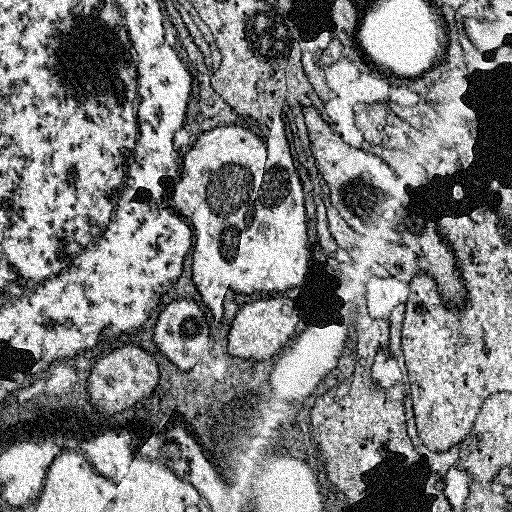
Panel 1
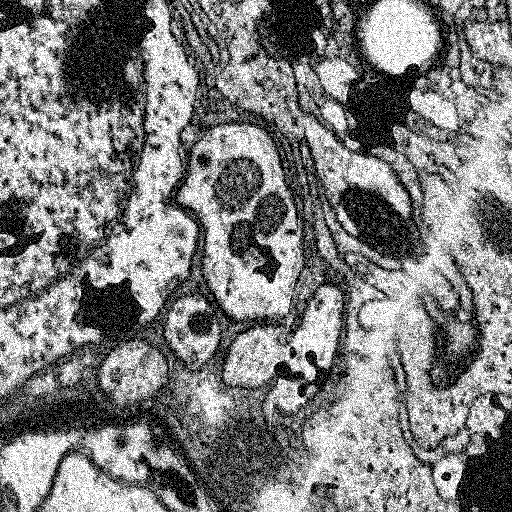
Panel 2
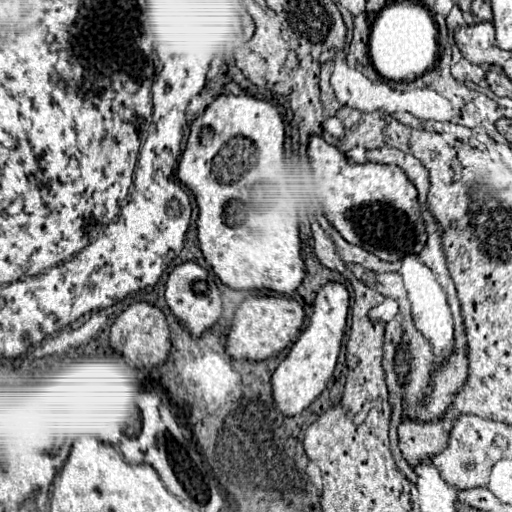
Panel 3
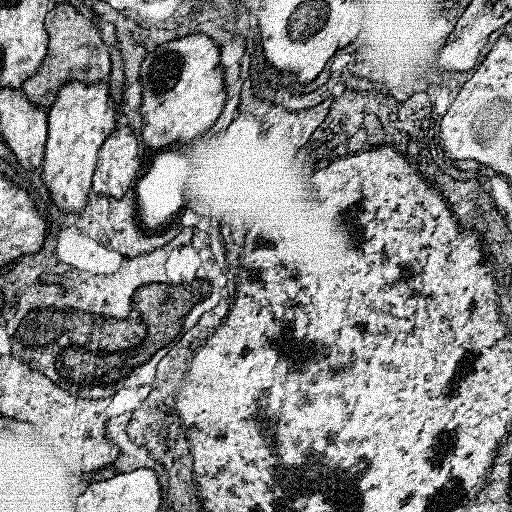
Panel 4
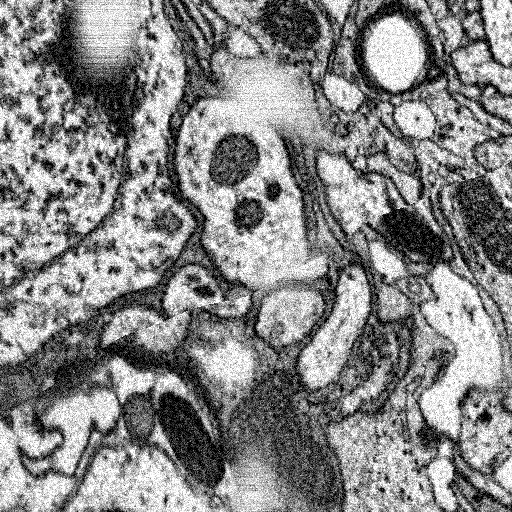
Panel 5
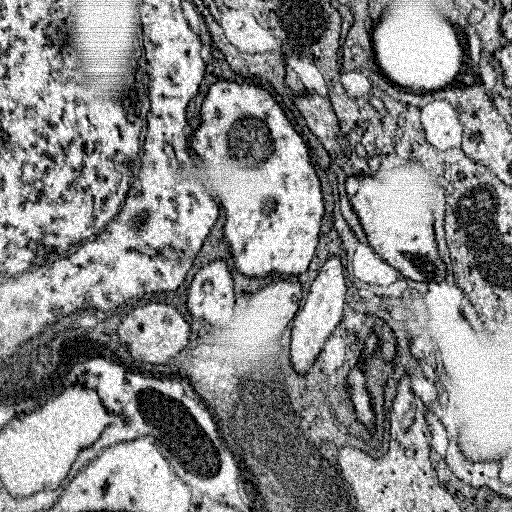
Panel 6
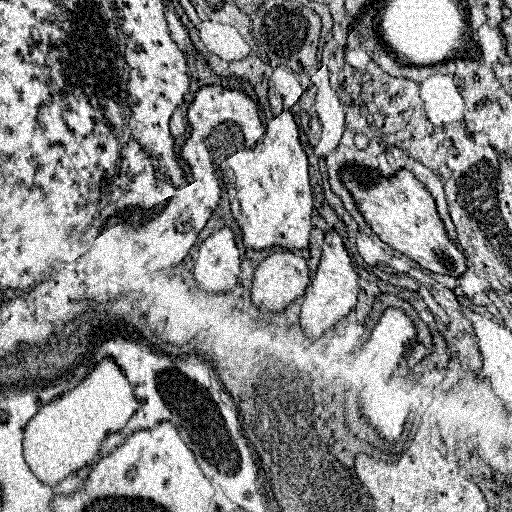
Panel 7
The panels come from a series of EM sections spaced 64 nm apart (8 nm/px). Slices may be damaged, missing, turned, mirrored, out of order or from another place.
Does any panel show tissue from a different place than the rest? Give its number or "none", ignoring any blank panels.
4

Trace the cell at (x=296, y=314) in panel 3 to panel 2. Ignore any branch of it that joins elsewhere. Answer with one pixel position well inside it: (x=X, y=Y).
(x=256, y=356)

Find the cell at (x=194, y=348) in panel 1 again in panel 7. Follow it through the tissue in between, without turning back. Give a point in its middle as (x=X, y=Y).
(x=218, y=263)

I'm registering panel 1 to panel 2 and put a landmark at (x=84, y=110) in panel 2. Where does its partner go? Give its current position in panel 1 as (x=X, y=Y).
(x=77, y=112)

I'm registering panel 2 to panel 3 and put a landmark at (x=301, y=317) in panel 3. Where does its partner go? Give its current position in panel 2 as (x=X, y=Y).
(x=294, y=313)

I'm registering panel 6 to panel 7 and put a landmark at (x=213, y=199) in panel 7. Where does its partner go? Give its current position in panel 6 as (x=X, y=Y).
(x=209, y=219)

